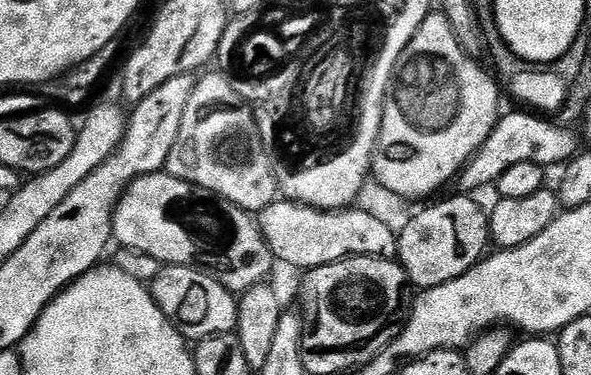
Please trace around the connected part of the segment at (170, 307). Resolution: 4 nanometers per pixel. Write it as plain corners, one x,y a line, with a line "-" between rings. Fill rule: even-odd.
165,265
151,284
151,294
169,323
186,340
200,341
212,335
228,335
237,325
238,296
214,279
208,270
193,265

